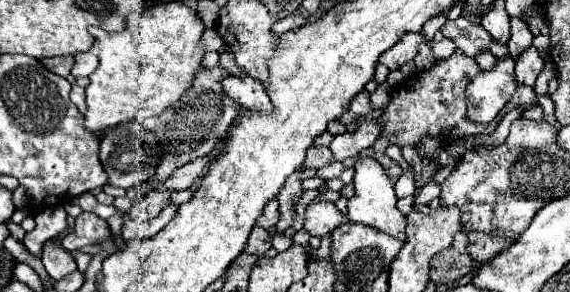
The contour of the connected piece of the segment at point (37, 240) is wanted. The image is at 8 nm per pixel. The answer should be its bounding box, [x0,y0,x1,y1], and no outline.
[24,207,66,255]

